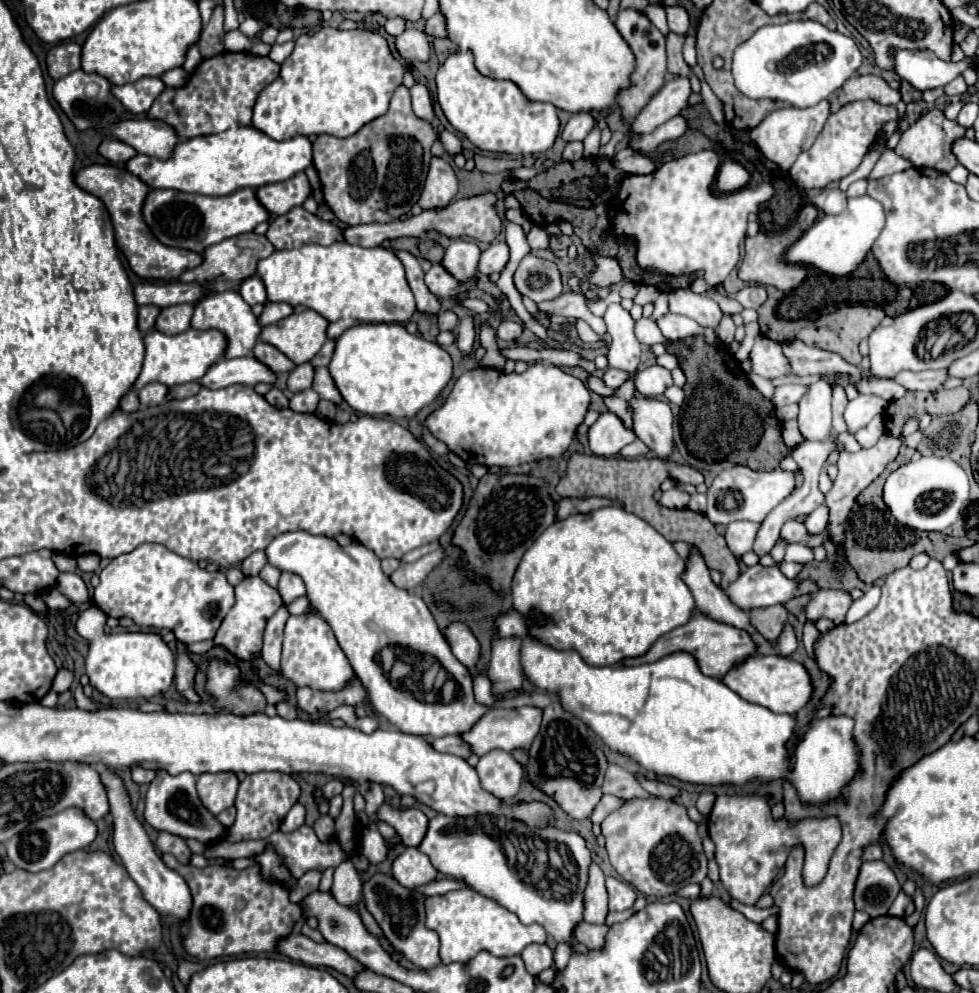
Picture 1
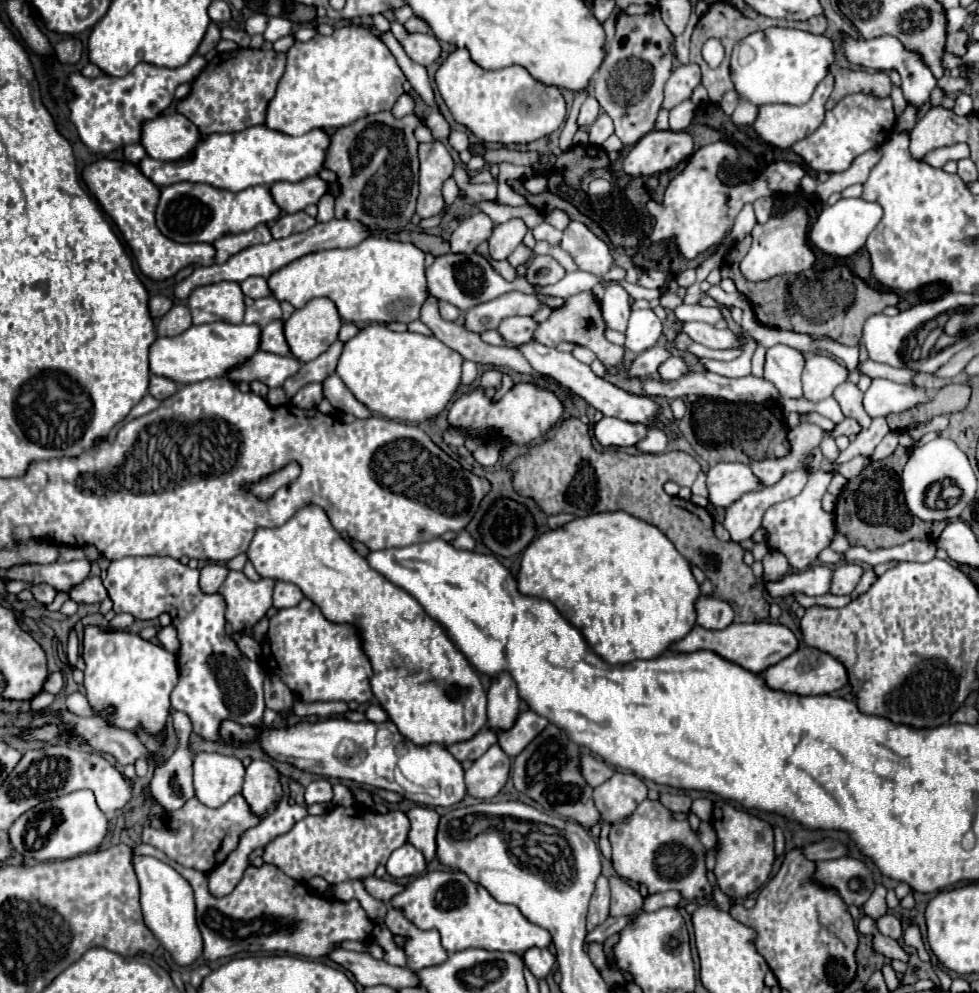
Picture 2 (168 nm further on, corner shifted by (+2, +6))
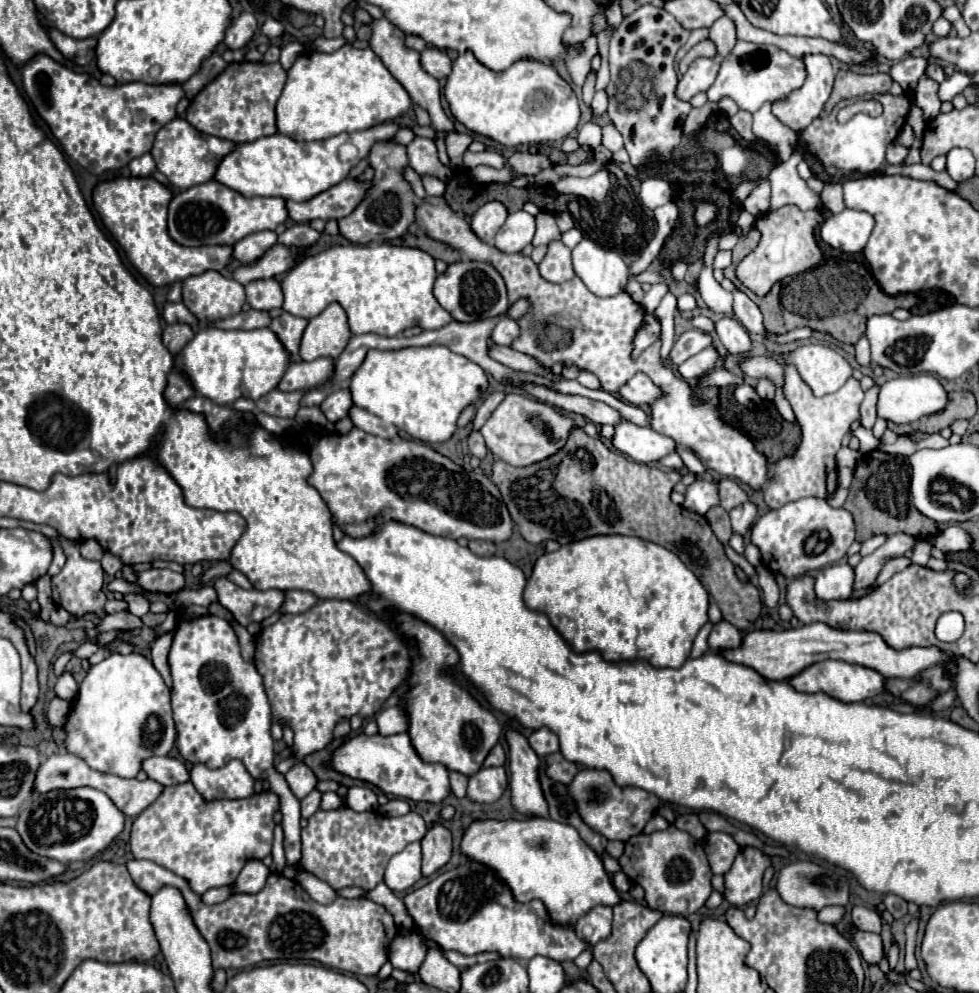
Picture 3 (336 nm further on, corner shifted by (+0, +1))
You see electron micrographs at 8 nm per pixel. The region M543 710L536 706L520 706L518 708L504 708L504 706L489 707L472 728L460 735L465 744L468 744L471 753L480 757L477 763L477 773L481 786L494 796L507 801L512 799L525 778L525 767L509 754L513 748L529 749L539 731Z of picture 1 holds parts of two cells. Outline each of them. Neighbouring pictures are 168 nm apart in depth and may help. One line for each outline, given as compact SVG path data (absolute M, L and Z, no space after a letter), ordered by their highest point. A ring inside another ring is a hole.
M504 706L489 707L472 728L460 735L465 744L468 744L471 753L481 757L491 750L504 750L510 753L513 748L529 749L539 731L543 710L536 706L520 706L518 708L504 708Z
M491 750L479 758L477 773L481 786L494 796L507 801L512 799L525 778L525 767L517 763L504 750Z

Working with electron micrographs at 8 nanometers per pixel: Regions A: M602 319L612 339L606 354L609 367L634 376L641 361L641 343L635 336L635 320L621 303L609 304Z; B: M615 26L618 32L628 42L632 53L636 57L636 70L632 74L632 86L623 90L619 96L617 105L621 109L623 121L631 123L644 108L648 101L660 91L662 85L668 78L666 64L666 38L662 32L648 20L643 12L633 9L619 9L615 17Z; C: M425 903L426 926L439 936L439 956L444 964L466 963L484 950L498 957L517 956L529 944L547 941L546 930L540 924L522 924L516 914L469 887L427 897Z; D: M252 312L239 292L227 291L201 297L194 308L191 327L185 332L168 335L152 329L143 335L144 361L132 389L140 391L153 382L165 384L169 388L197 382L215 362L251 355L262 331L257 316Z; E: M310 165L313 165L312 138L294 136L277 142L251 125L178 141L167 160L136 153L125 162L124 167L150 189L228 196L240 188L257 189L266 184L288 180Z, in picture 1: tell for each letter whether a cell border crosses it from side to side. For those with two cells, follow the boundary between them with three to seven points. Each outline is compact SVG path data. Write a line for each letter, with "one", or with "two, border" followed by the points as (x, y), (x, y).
A: one
B: one
C: one
D: two, border (190, 327), (202, 330), (217, 329), (225, 337), (224, 358)
E: one

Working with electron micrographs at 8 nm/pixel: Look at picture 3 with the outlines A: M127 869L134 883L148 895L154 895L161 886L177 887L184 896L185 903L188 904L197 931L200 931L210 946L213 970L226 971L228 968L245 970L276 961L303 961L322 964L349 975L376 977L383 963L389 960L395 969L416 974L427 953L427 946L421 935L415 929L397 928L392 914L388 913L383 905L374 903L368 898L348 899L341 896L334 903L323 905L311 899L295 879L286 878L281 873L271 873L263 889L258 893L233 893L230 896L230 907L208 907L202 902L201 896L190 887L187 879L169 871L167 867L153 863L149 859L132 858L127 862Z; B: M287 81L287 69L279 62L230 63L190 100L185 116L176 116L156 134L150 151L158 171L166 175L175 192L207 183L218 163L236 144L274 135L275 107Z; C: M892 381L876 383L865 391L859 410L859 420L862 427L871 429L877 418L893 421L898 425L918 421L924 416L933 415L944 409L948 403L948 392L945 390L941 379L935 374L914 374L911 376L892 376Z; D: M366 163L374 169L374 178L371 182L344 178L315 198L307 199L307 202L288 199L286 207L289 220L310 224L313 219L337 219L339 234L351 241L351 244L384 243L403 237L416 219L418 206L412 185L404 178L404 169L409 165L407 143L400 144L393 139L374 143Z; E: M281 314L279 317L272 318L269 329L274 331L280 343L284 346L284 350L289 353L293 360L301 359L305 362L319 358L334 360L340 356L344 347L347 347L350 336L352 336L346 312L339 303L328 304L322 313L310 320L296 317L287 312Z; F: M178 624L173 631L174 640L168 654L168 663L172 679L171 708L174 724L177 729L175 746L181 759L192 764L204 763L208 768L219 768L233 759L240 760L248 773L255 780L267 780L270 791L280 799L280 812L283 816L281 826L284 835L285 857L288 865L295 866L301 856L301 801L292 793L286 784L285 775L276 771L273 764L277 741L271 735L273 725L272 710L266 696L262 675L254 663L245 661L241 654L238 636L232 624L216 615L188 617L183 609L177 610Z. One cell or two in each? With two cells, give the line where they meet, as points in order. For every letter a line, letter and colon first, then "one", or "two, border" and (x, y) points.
A: two, border (400, 929), (388, 946), (387, 959)
B: two, border (184, 116), (201, 132), (231, 140), (235, 144)
C: two, border (879, 383), (875, 403), (877, 417)
D: two, border (370, 182), (363, 197), (356, 206), (337, 220)
E: two, border (308, 320), (298, 343), (298, 358)
F: one

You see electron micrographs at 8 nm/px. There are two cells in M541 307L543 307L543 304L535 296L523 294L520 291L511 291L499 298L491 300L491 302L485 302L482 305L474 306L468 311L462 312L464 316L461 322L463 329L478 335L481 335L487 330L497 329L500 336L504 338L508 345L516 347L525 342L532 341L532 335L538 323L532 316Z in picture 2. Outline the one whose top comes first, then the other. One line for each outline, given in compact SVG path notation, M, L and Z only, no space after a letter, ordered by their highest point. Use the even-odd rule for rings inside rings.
M511 291L491 302L462 312L464 316L461 322L463 329L481 335L487 330L497 329L502 319L509 316L533 316L541 307L543 304L535 296Z
M509 316L509 318L502 319L497 331L508 345L516 347L532 341L537 323L532 316Z

